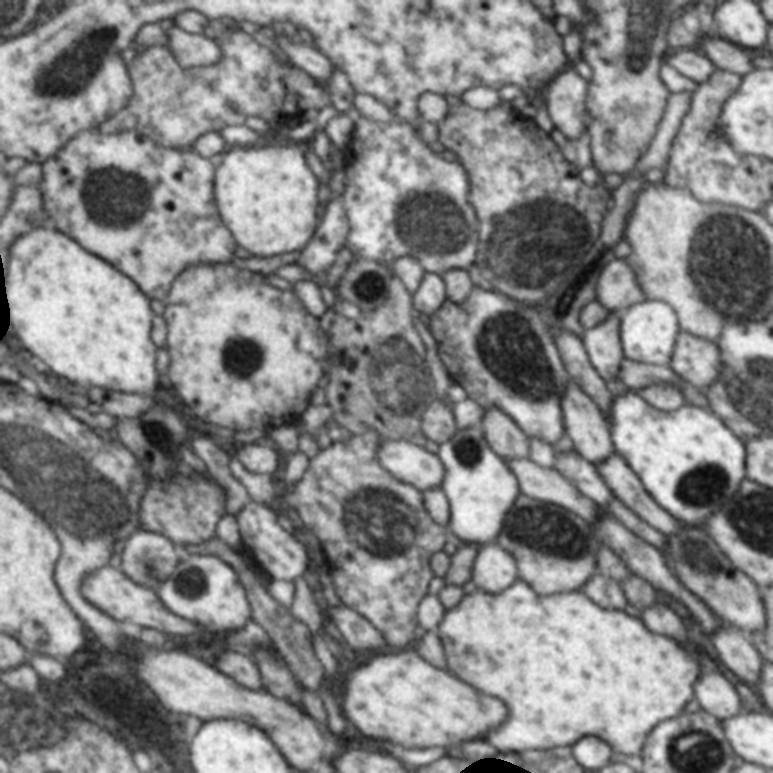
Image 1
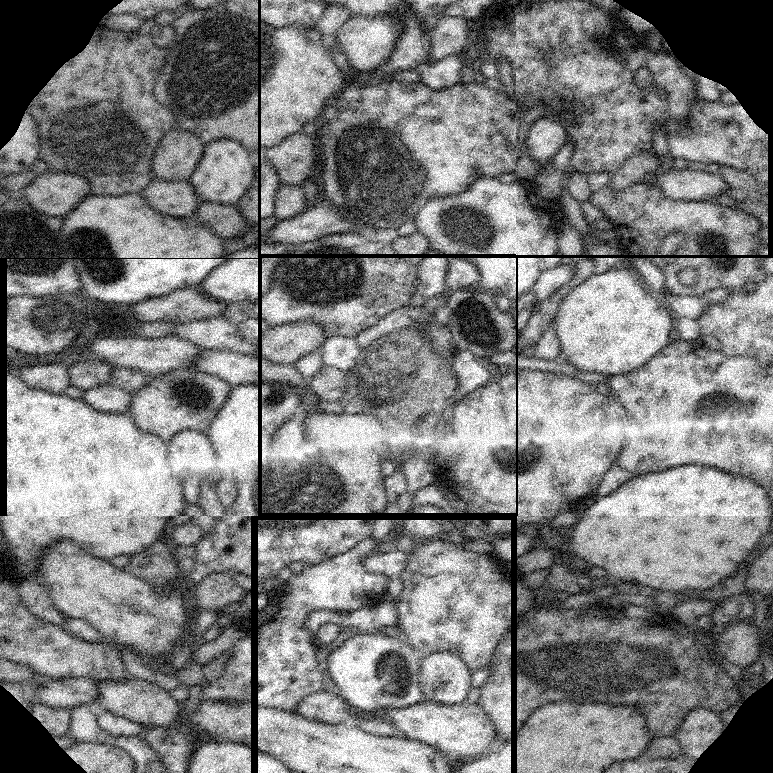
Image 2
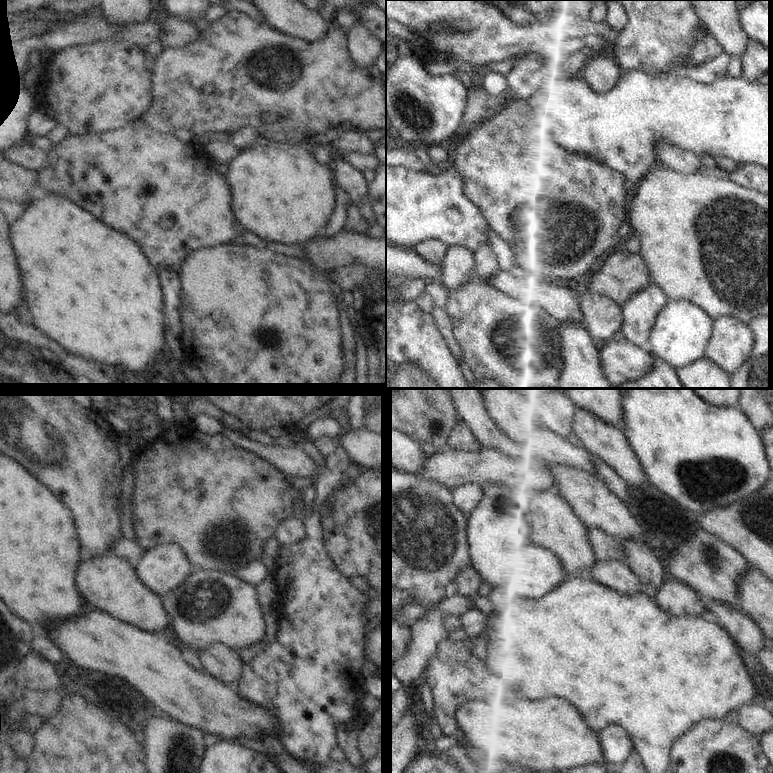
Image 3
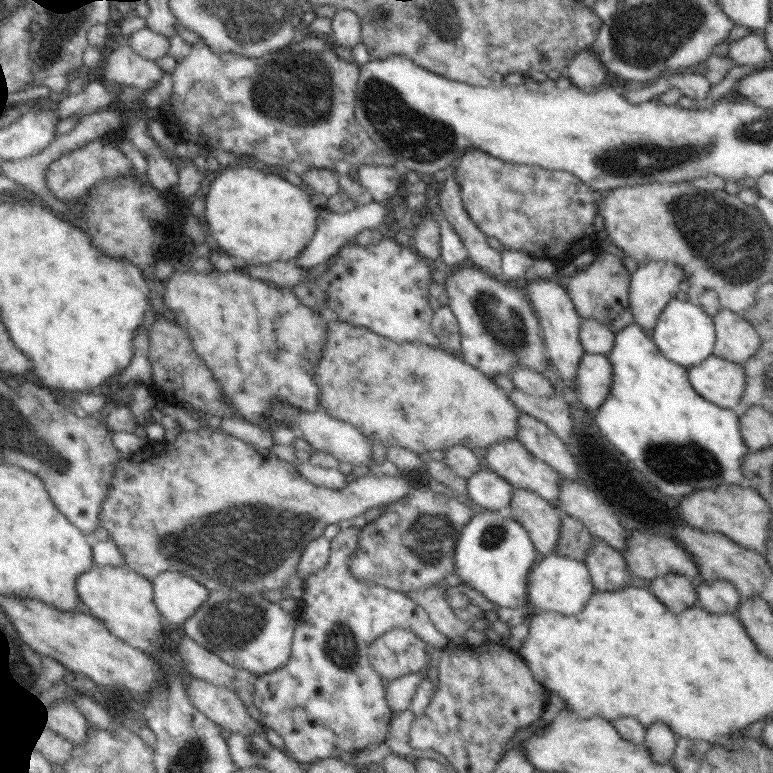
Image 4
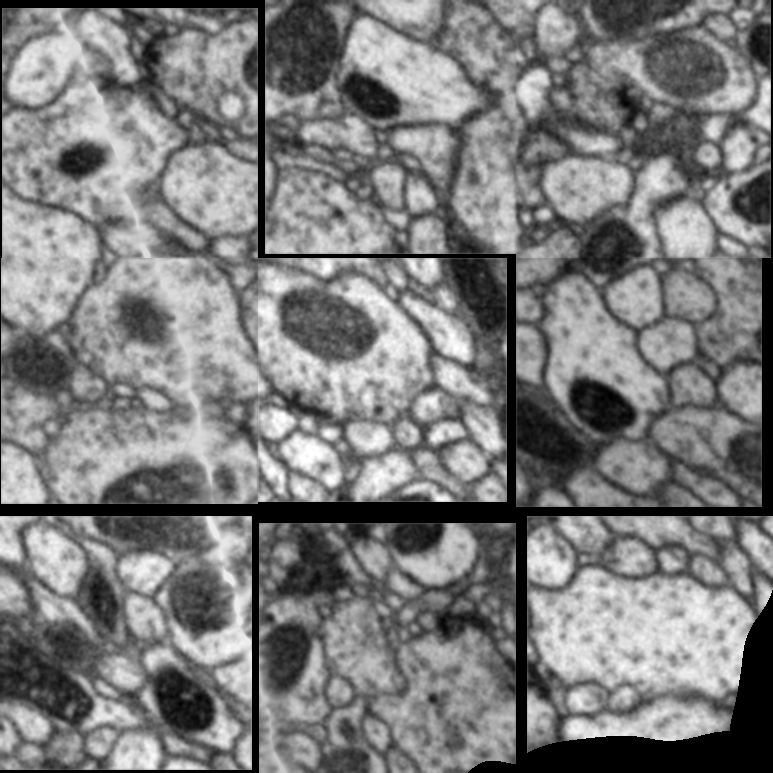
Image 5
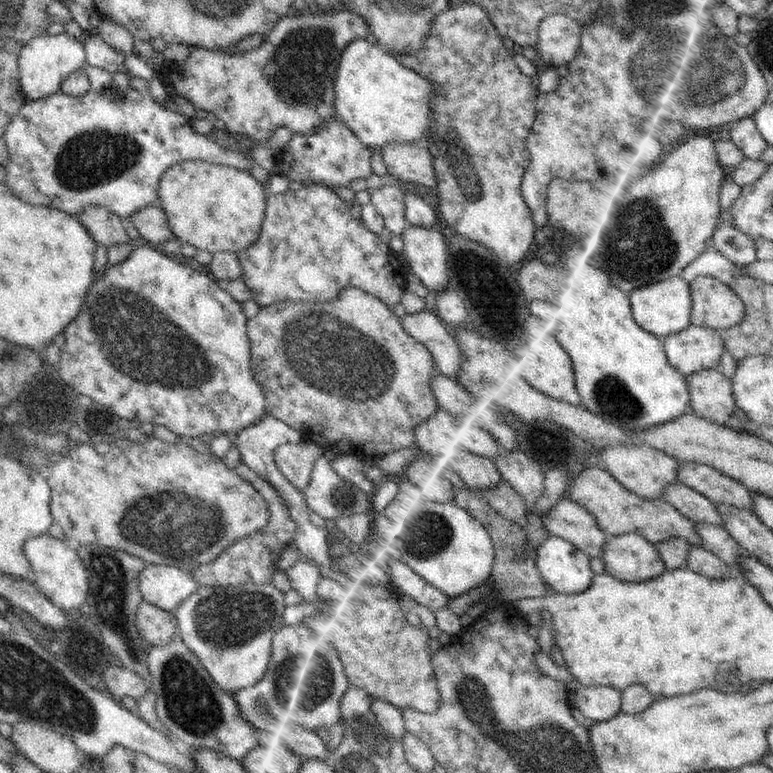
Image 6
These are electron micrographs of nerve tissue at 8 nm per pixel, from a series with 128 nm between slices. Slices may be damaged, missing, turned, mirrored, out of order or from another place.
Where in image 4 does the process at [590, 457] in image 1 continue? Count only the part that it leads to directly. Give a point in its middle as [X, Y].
[561, 325]

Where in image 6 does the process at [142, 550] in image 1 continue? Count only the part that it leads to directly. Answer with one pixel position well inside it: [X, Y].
[165, 586]

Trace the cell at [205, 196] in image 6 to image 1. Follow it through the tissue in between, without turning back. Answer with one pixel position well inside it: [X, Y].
[268, 198]

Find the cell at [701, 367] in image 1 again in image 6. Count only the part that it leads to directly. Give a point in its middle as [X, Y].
[714, 306]

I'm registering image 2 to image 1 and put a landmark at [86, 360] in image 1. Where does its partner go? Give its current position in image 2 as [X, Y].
[627, 561]

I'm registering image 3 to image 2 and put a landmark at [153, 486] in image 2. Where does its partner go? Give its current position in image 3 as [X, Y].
[518, 611]

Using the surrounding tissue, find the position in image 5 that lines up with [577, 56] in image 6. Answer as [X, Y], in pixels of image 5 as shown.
[570, 41]

